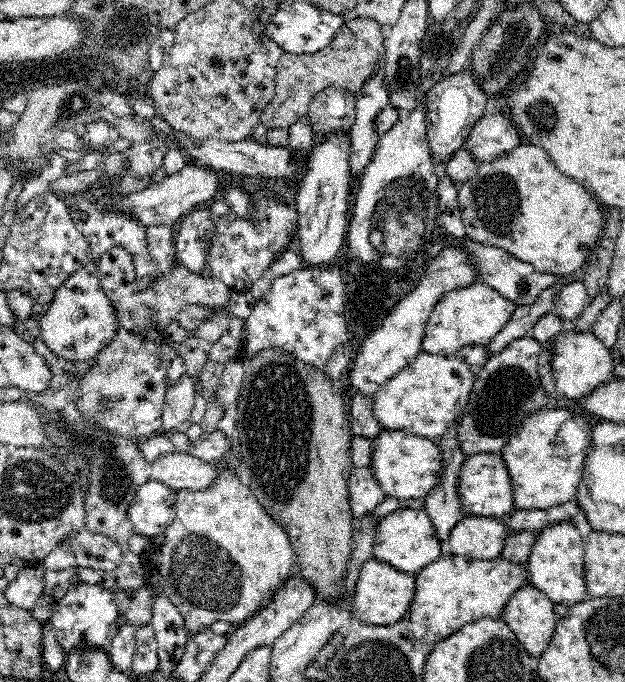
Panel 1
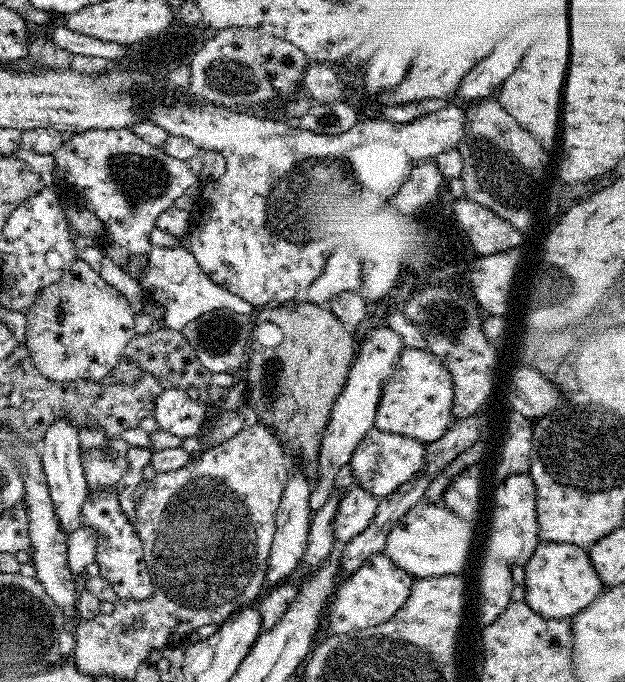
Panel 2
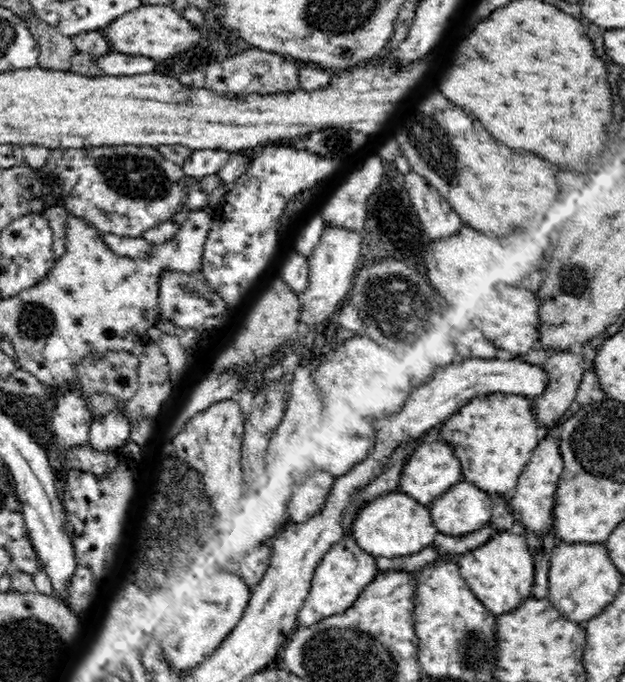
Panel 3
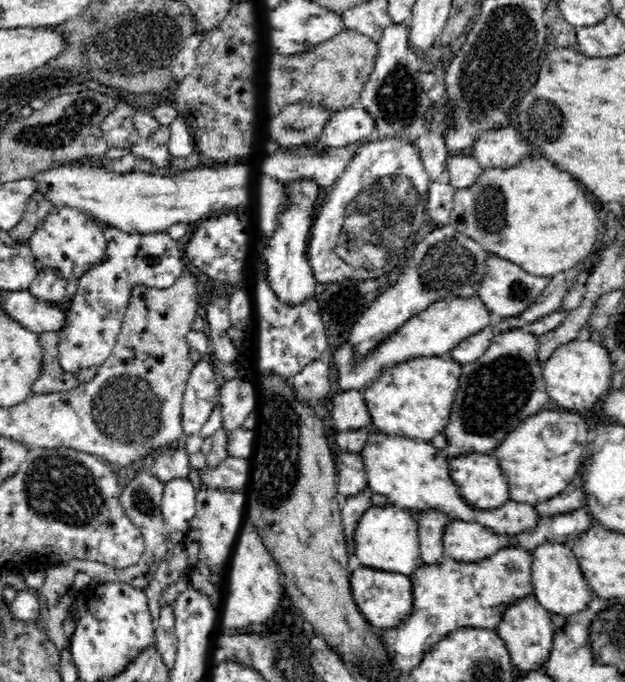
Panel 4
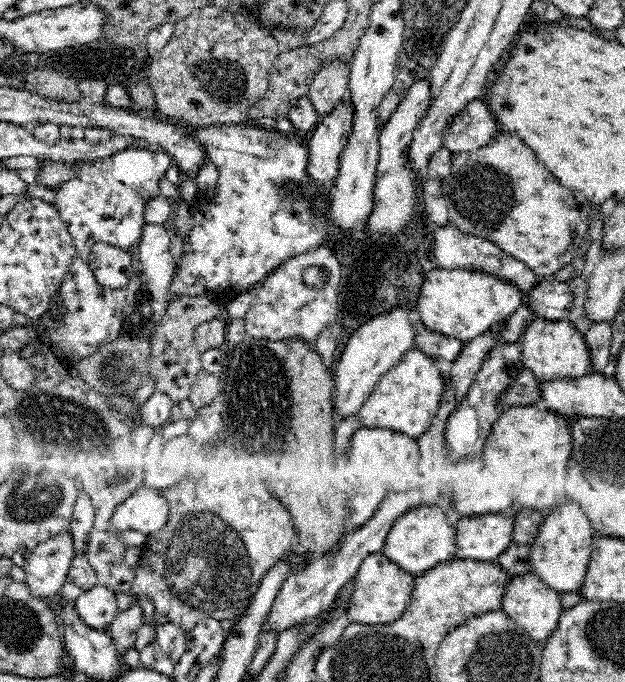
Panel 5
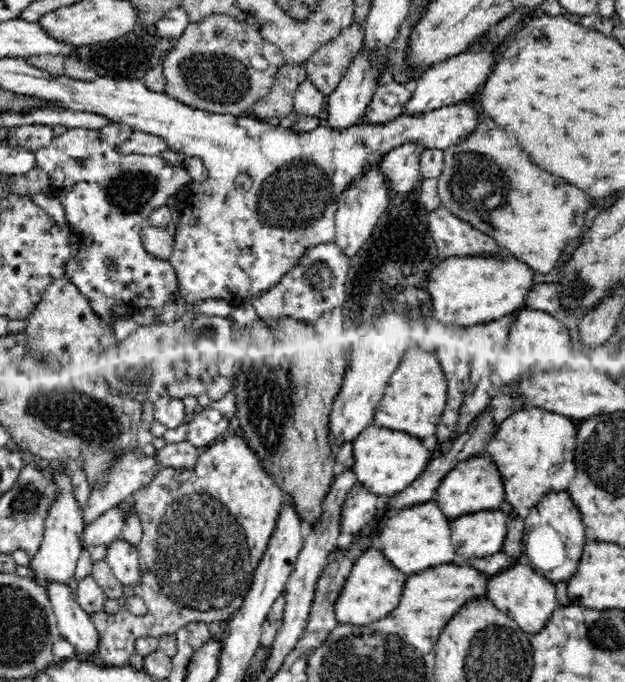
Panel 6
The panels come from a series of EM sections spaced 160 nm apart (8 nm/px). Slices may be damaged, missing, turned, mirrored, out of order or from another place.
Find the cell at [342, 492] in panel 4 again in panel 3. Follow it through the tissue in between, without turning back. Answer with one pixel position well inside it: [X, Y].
[308, 499]

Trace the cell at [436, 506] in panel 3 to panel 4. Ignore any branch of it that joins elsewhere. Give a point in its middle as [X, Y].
[464, 542]

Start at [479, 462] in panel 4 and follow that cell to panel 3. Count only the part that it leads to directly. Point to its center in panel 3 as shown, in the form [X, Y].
[433, 469]

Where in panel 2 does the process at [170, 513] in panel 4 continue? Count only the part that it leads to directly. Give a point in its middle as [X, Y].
[82, 541]

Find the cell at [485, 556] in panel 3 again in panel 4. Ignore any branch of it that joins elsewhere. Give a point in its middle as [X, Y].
[527, 628]

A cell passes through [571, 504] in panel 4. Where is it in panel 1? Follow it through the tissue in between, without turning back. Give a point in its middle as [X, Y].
[524, 520]

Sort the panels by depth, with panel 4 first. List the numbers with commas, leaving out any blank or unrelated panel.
4, 1, 5, 6, 2, 3

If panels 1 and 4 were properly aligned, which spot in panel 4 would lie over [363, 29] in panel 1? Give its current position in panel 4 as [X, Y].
[354, 28]

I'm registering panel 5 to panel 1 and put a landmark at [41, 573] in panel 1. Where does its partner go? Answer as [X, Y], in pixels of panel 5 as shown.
[50, 574]

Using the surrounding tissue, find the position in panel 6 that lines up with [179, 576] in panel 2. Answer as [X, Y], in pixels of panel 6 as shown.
[174, 574]

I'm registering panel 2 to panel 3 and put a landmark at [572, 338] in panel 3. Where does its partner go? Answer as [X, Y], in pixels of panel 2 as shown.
[542, 345]

